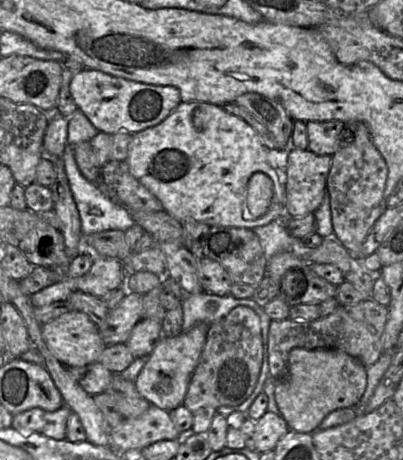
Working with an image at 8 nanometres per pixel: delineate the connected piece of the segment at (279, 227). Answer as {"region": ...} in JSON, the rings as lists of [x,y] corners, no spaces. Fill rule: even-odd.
{"region":[[[283,219],[273,220],[252,230],[258,236],[267,260],[283,251],[292,251],[298,257],[306,252],[306,248],[300,244],[298,238],[289,234]]]}

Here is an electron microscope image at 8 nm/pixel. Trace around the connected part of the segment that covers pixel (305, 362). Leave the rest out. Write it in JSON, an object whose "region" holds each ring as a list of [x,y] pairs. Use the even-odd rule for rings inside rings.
{"region":[[[293,348],[287,372],[276,382],[274,398],[290,431],[311,433],[331,411],[356,405],[366,385],[366,367],[357,358],[338,349]]]}

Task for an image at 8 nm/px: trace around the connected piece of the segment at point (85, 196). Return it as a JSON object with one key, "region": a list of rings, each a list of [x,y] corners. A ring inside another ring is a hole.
{"region":[[[69,144],[61,158],[79,212],[83,237],[107,230],[126,232],[136,223],[129,209],[112,202],[100,191],[97,184],[89,182],[82,175]]]}

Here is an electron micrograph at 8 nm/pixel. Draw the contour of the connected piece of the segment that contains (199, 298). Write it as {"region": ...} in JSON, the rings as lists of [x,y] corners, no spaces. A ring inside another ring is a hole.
{"region":[[[202,292],[199,294],[185,295],[181,306],[183,309],[183,332],[188,331],[200,323],[205,323],[210,326],[225,317],[235,307],[248,306],[260,319],[263,350],[267,350],[268,332],[272,319],[266,315],[263,308],[253,298],[237,299],[230,294],[217,296]]]}

